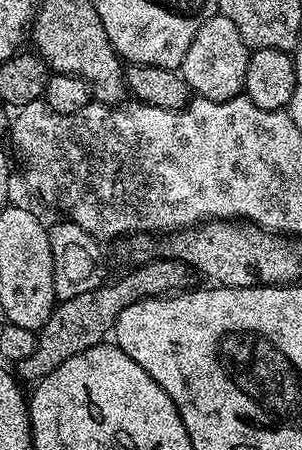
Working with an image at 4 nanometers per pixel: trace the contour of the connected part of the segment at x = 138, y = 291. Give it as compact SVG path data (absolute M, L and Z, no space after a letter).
M154 257L148 263L132 269L134 271L127 272L122 279L117 279L114 283L102 282L100 286L71 297L70 300L58 302L51 317L40 331L36 332L35 353L16 363L16 378L25 385L36 384L37 380L51 373L51 369L59 369L63 361L75 357L75 353L83 353L83 349L91 349L106 342L107 336L112 332L113 322L119 317L119 313L123 313L123 309L127 309L127 305L135 305L135 301L140 299L157 299L160 295L184 291L192 284L189 282L195 279L188 263L168 257Z

